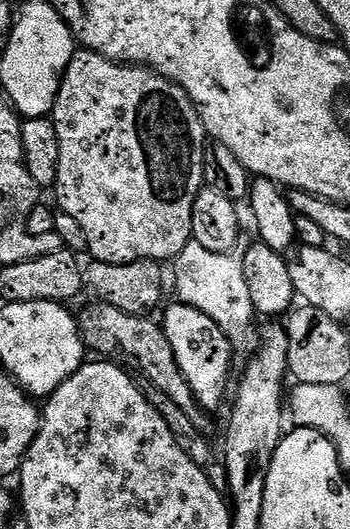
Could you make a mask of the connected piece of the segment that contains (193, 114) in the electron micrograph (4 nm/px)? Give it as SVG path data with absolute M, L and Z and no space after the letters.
M79 48L74 58L68 63L66 73L62 76L62 86L58 98L54 100L52 120L56 127L56 135L60 139L60 167L58 168L57 208L63 213L72 215L76 223L80 223L86 240L85 252L95 261L104 263L136 263L137 261L169 262L180 255L184 247L191 241L192 203L196 195L204 188L202 164L204 151L208 144L208 134L202 125L198 107L190 97L177 85L152 69L140 65L128 65L113 61L91 49Z

